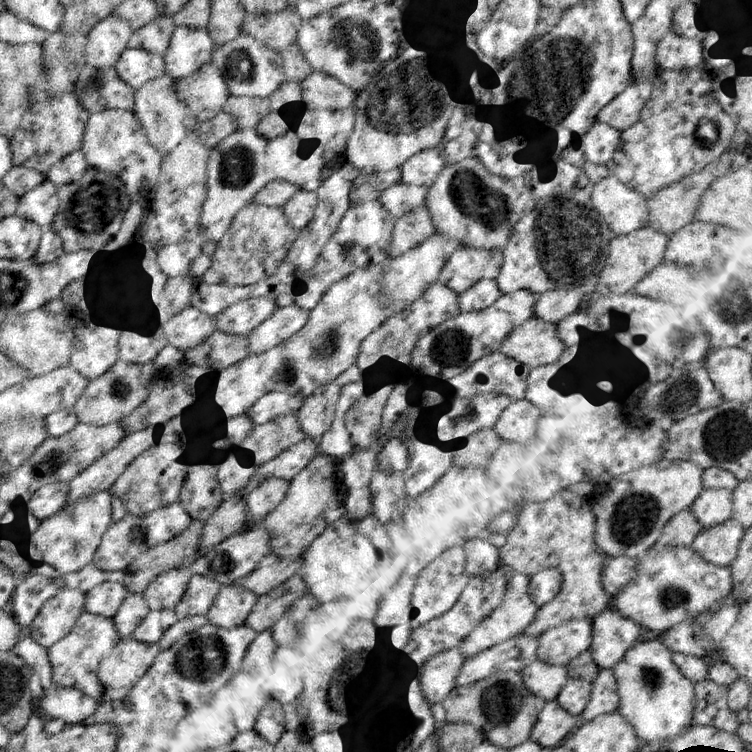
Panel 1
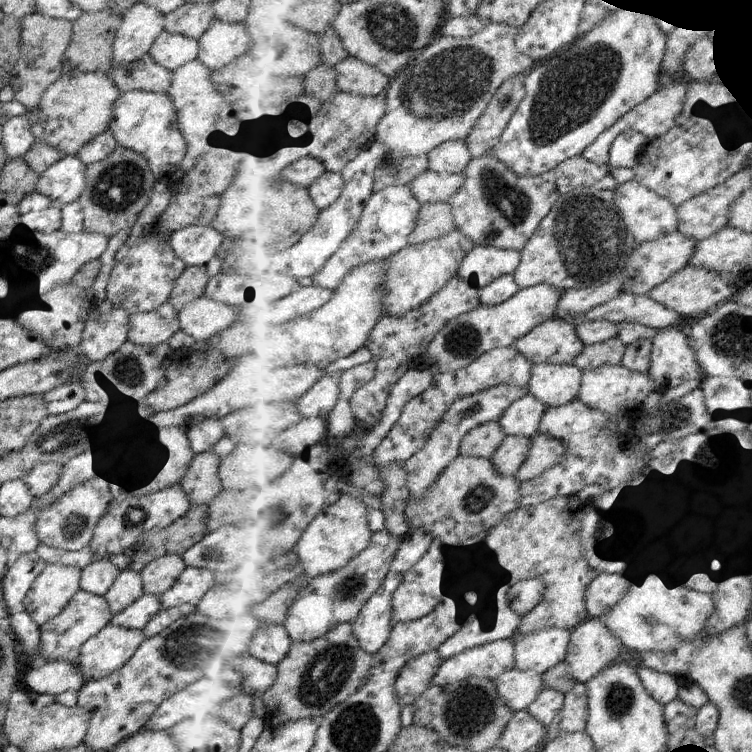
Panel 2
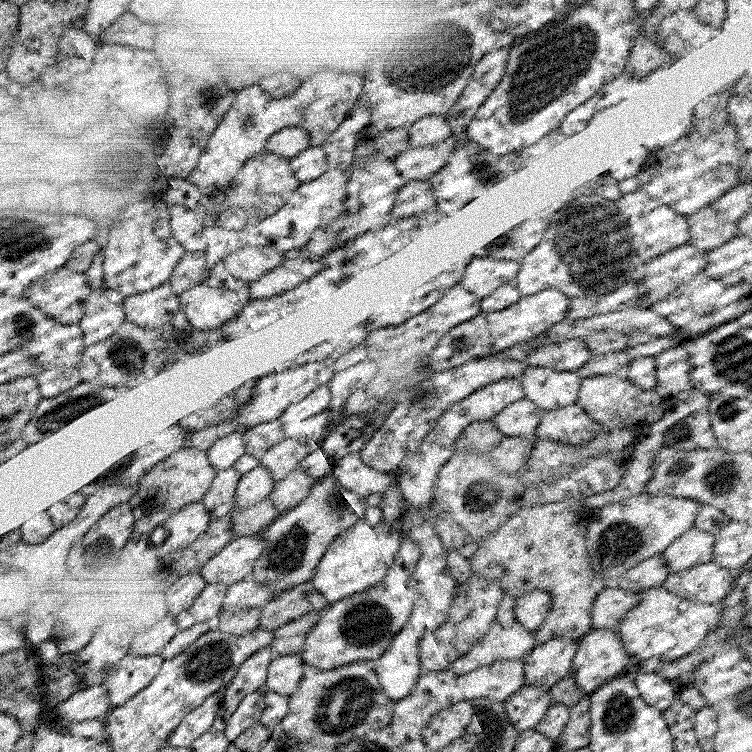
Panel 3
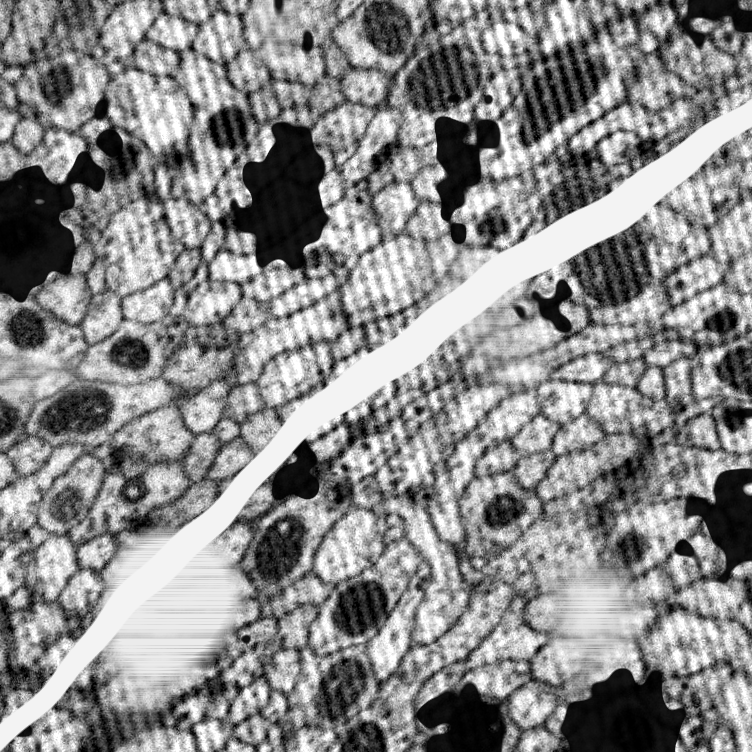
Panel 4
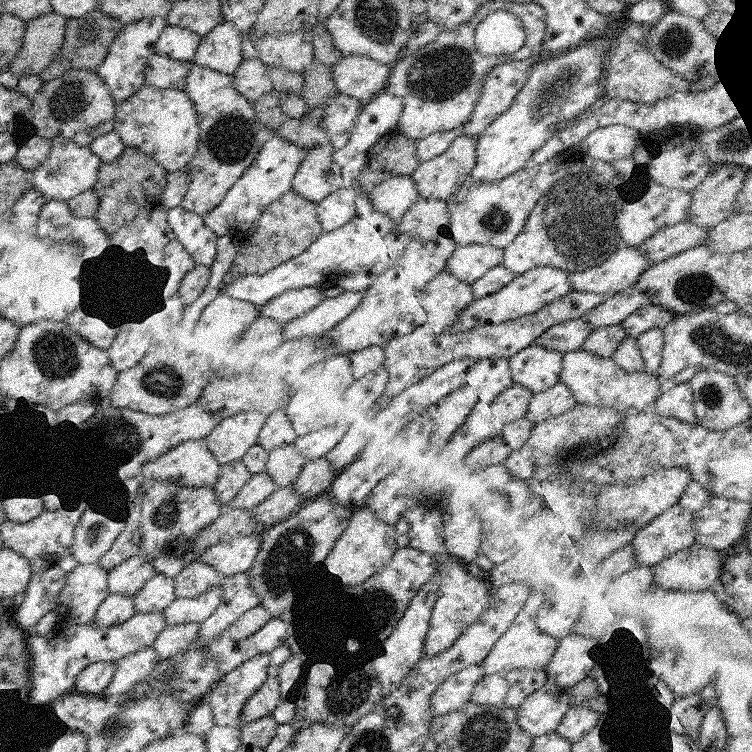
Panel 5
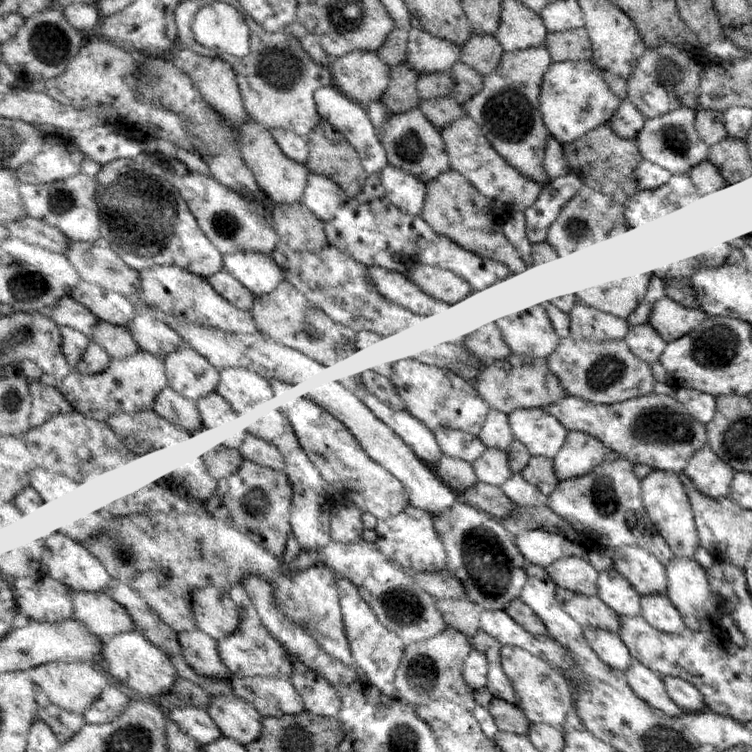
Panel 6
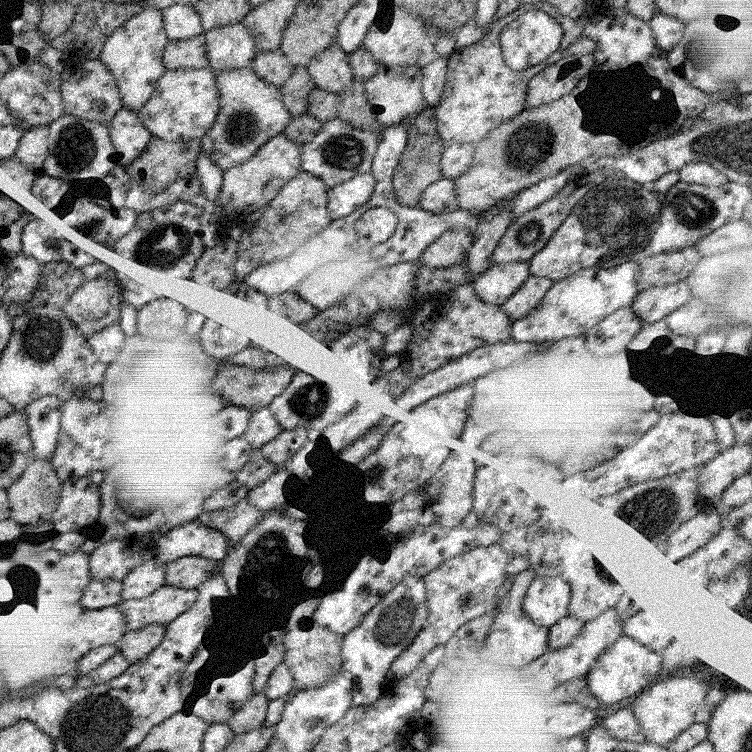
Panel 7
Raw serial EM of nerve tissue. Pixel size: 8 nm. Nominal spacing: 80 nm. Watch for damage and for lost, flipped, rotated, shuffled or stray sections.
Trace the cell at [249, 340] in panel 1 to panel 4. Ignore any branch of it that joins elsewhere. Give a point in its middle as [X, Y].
[309, 292]

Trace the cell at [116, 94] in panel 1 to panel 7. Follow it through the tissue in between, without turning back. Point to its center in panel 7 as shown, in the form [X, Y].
[177, 55]

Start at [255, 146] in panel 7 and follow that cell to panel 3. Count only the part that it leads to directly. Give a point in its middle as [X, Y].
[199, 98]

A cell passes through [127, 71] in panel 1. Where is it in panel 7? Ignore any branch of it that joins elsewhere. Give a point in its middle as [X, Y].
[181, 23]

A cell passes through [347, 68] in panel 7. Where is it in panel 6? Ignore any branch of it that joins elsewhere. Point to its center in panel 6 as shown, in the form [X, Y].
[425, 54]

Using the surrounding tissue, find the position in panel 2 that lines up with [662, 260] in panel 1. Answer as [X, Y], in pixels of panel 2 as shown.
[678, 268]

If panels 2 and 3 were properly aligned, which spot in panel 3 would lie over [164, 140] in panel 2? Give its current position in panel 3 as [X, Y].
[142, 95]

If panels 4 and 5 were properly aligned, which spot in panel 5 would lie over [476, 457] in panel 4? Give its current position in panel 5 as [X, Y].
[462, 452]

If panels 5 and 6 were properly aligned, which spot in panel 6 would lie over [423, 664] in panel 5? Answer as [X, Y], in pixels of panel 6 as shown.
[353, 663]

